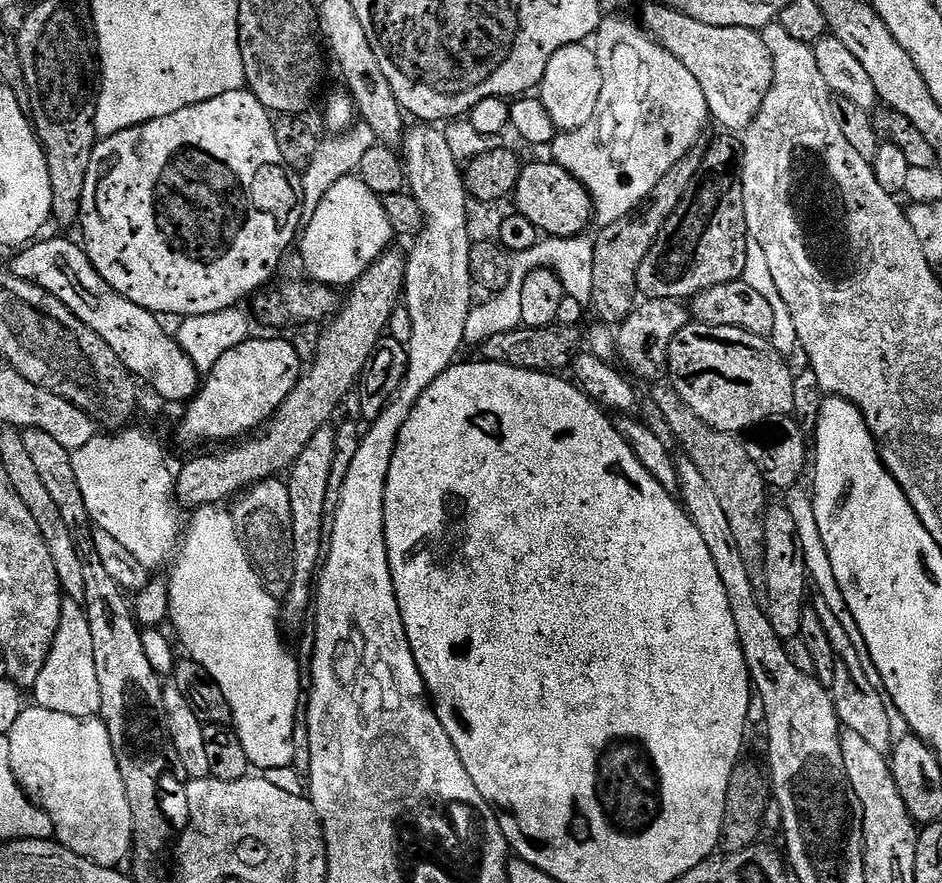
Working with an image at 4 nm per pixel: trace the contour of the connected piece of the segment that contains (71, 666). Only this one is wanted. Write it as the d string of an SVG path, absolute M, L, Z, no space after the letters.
M65 599L58 634L52 643L46 666L36 679L35 707L54 710L54 714L70 714L70 718L91 720L99 717L102 690L98 690L98 666L94 666L94 638L90 635L90 622L84 605Z

